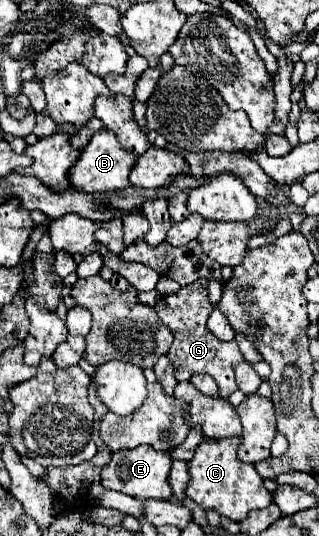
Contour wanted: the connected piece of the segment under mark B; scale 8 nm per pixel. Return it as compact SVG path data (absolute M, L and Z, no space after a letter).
M101 129L93 135L89 145L81 151L75 165L69 169L67 177L71 187L83 191L83 193L95 193L95 191L121 191L129 187L129 173L135 165L135 157L121 149L119 141L115 141L115 135L109 129Z

